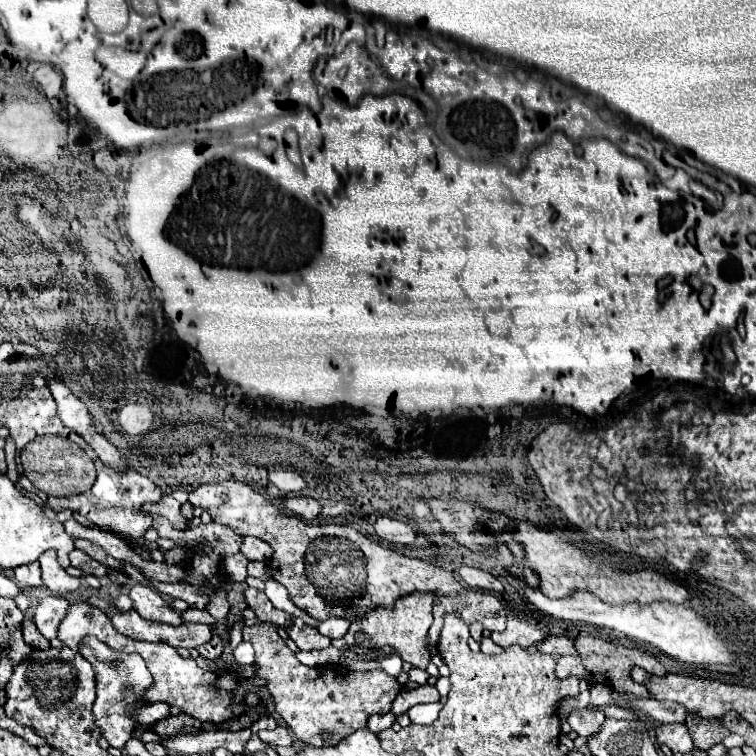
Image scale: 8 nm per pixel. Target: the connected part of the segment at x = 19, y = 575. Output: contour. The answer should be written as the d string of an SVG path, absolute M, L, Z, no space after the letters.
M29 563L29 565L21 565L15 571L15 581L21 587L39 587L41 585L41 573L39 573L39 563Z

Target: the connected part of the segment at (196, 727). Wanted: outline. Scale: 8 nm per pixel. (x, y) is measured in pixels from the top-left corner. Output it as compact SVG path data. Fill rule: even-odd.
M179 713L153 723L149 729L157 735L175 735L175 733L187 733L187 731L201 731L201 723Z

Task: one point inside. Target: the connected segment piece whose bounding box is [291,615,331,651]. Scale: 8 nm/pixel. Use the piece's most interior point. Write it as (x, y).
(307, 638)

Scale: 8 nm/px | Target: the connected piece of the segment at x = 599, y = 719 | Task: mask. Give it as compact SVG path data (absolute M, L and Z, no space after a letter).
M591 709L573 711L571 717L569 717L571 729L573 729L579 737L583 737L583 739L595 735L595 733L601 729L603 721L605 721L605 715L603 715L601 711L591 711Z

